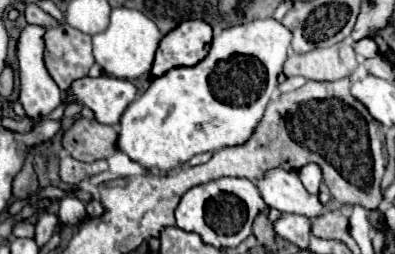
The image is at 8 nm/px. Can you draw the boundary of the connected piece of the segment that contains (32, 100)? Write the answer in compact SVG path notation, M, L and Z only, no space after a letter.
M26 26L18 40L18 62L20 62L20 104L26 110L26 116L40 124L44 116L48 116L60 102L62 102L62 90L56 86L56 82L50 78L46 66L44 66L44 28L42 26Z

